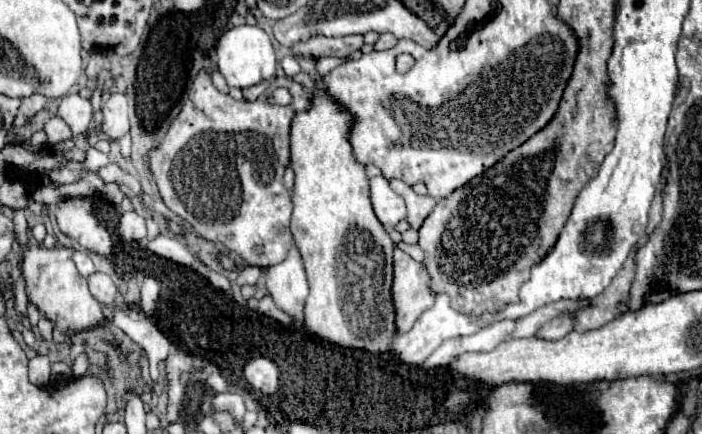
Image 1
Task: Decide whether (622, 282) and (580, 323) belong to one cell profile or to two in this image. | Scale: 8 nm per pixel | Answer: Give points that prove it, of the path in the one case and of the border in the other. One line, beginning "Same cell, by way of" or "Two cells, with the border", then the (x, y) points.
Same cell, by way of (588, 324)

